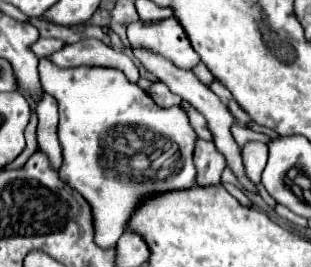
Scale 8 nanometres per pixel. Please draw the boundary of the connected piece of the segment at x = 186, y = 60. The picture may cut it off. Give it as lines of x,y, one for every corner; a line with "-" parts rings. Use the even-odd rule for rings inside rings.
166,18
160,22
132,22
128,26
128,42
130,48
152,50
180,68
190,70
200,62
176,18

